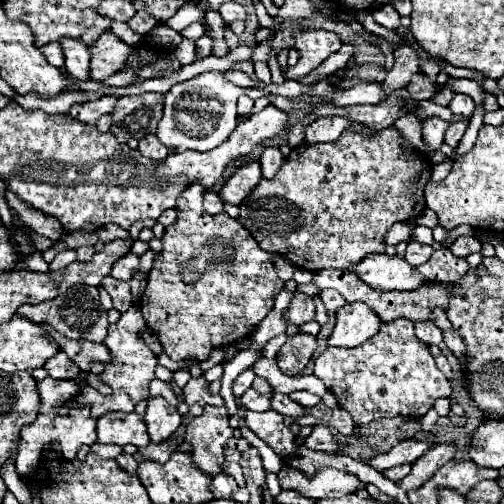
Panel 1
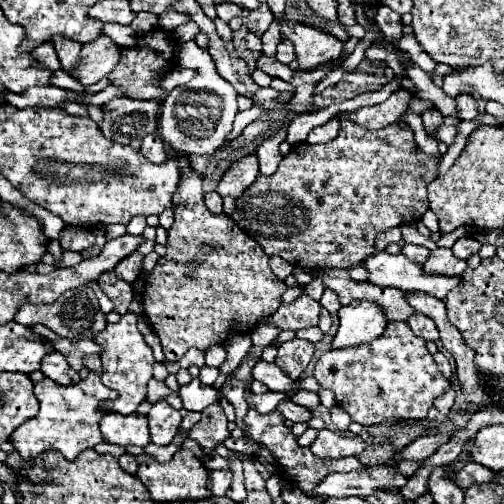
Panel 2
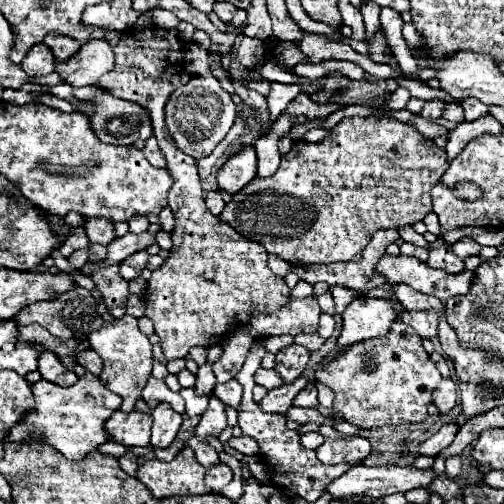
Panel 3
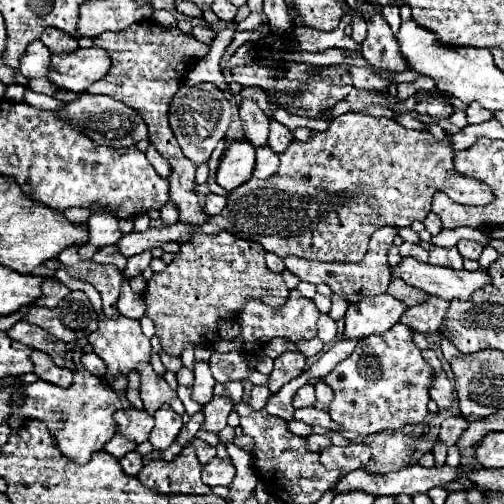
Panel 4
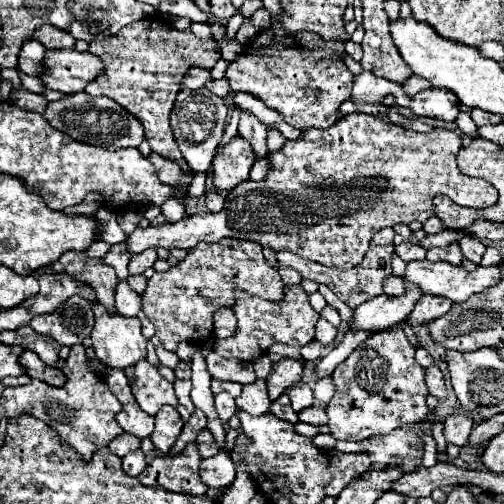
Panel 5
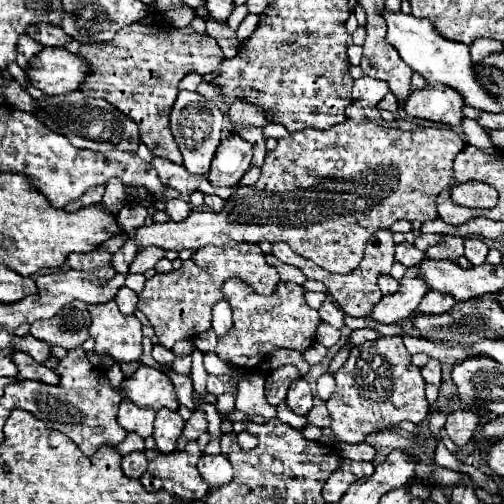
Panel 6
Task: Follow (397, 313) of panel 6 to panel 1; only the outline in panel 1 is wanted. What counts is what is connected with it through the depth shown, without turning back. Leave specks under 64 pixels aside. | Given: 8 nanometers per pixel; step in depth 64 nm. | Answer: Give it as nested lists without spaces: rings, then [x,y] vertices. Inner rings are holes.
[[[364,302],[344,304],[336,312],[336,324],[328,338],[328,346],[340,348],[360,346],[378,332],[380,324],[382,324],[380,318]]]

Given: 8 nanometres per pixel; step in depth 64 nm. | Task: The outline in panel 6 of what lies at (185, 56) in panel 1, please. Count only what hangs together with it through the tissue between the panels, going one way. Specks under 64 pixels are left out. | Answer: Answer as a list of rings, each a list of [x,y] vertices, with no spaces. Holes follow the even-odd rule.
[[[182,92],[178,94],[172,112],[170,112],[170,130],[174,134],[174,140],[180,146],[182,158],[184,158],[184,168],[192,174],[208,174],[212,156],[220,144],[220,134],[222,134],[222,122],[224,122],[224,112],[218,108],[216,102],[206,100],[198,92]]]

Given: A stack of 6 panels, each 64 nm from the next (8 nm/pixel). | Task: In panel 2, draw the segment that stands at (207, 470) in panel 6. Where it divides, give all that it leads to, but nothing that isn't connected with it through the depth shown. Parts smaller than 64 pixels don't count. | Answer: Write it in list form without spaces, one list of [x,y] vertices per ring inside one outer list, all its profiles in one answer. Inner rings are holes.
[[[212,470],[210,472],[208,486],[210,486],[210,492],[214,496],[226,496],[230,484],[232,484],[232,472],[230,470]]]

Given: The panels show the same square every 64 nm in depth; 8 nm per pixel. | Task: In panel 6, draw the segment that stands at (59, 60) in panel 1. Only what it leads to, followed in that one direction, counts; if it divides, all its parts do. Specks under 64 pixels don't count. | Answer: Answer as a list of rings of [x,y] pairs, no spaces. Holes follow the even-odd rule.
[[[28,34],[20,36],[20,40],[18,40],[18,58],[16,58],[18,66],[22,70],[28,70],[28,64],[36,56],[36,52],[40,52],[40,48],[44,48],[44,46],[40,46],[40,42],[32,40]]]

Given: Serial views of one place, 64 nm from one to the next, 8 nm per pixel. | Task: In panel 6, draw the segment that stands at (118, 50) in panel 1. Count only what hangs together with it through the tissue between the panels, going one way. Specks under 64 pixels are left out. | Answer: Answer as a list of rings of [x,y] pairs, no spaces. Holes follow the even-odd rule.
[[[44,48],[30,62],[26,76],[32,86],[40,88],[48,96],[56,96],[80,90],[88,72],[92,72],[90,64],[78,54],[72,54],[66,48]]]

